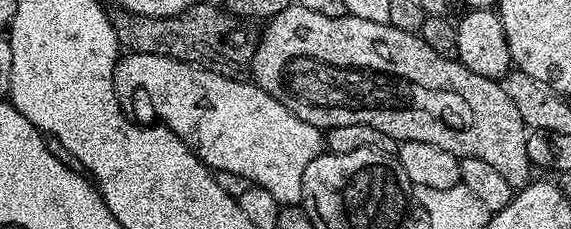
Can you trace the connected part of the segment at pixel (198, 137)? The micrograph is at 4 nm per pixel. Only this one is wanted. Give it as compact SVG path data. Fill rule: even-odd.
M131 51L125 52L117 60L114 71L114 91L118 100L128 103L135 93L145 93L162 124L174 131L178 139L187 143L209 169L225 169L234 171L234 175L246 175L249 183L270 191L270 195L274 195L274 199L278 199L281 206L299 205L304 200L302 171L306 171L308 164L319 153L325 152L325 134L310 123L298 119L298 115L282 107L278 99L259 89L255 83L245 81L235 77L223 77L221 73L210 71L202 65L191 65L178 59L166 59L162 55Z

